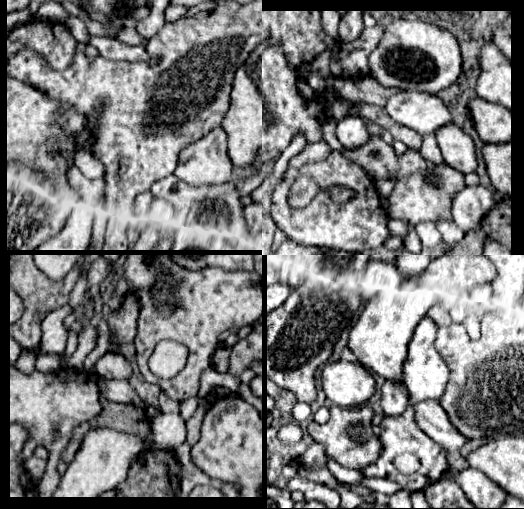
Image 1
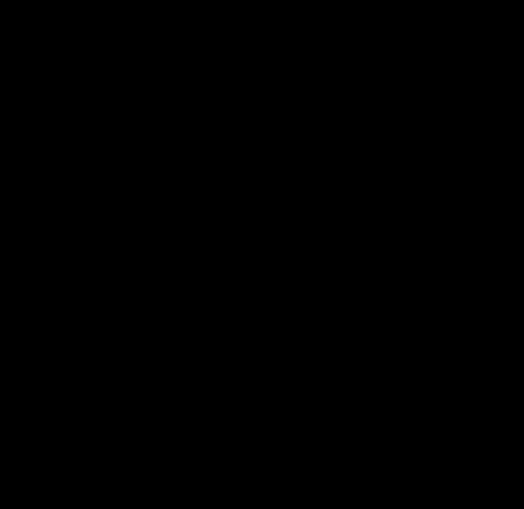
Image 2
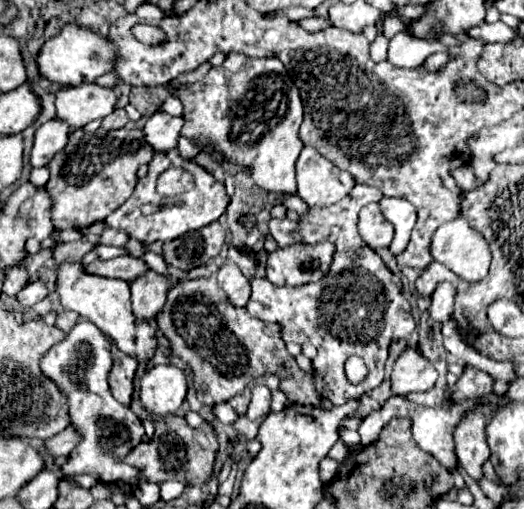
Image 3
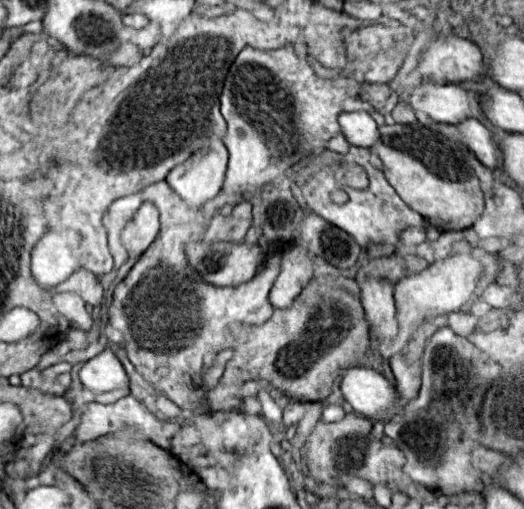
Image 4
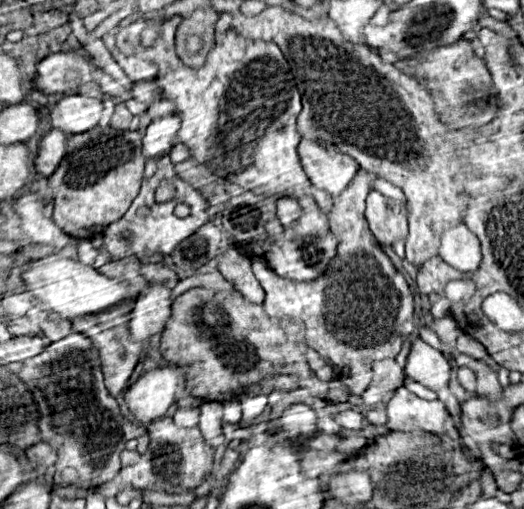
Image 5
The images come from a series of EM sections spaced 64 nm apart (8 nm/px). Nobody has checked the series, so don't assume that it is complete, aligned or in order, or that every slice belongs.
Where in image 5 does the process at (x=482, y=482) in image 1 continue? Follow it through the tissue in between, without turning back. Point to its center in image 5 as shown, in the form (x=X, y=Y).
(x=30, y=504)

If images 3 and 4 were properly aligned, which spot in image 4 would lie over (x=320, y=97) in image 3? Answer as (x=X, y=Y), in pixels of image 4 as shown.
(x=201, y=85)

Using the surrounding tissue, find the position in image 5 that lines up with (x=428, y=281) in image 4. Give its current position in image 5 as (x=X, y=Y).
(x=97, y=286)

